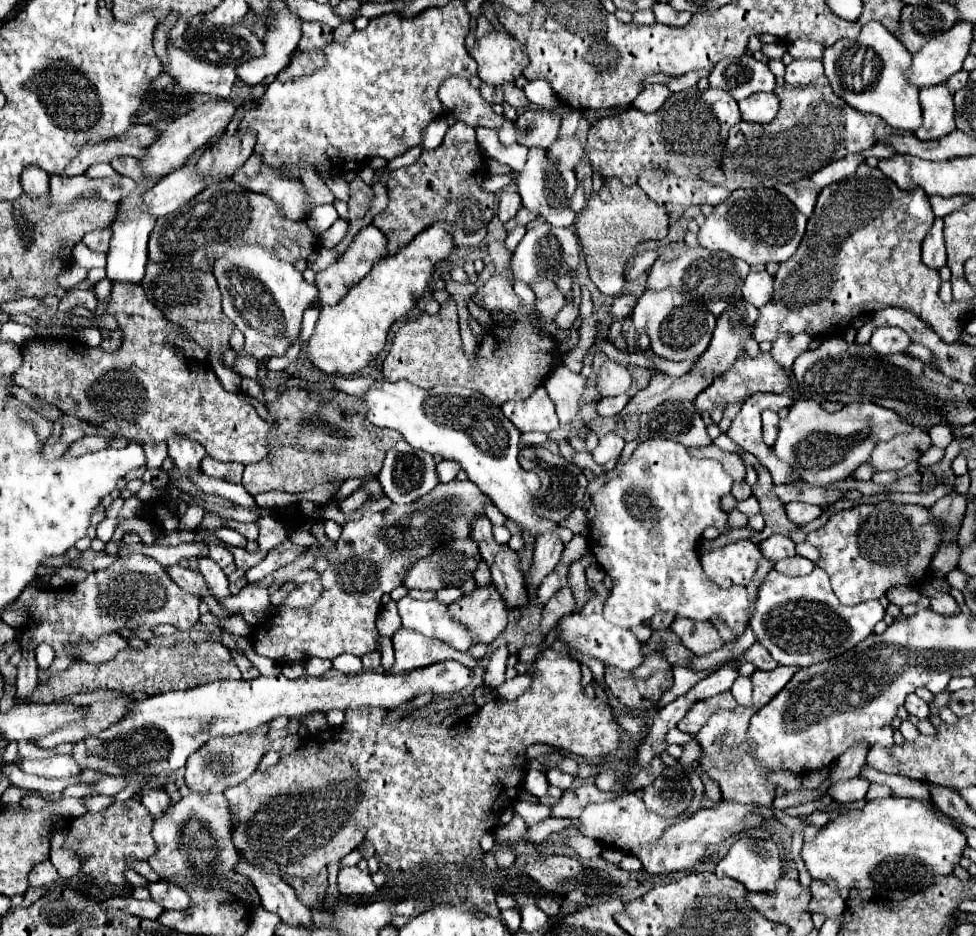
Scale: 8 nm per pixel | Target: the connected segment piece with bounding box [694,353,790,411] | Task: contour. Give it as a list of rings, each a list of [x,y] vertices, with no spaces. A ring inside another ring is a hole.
[[[762,353],[758,357],[740,357],[732,369],[728,369],[722,377],[716,377],[716,381],[694,401],[696,411],[710,411],[716,403],[736,403],[744,399],[744,395],[754,395],[754,393],[786,393],[790,385],[790,377],[784,373],[784,369],[774,361],[772,353]]]

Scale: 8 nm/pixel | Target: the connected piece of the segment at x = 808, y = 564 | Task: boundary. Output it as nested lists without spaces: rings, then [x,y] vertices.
[[[794,555],[794,557],[788,557],[788,559],[782,559],[776,563],[776,569],[784,575],[792,575],[792,577],[798,577],[798,575],[808,575],[816,565],[812,565],[812,561],[800,557],[800,555]]]

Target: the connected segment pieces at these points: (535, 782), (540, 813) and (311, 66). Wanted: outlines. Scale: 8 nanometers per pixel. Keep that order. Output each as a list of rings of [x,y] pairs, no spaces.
[[[528,769],[526,775],[524,775],[524,789],[526,789],[528,793],[532,793],[534,797],[542,797],[542,795],[546,795],[546,789],[548,789],[546,775],[544,775],[542,771]]]
[[[518,801],[518,803],[514,803],[514,809],[526,819],[528,825],[550,817],[550,807],[546,807],[546,805],[534,805],[534,803],[526,803],[526,801]]]
[[[298,51],[296,57],[290,61],[288,69],[280,71],[276,79],[280,81],[290,81],[296,77],[304,77],[312,71],[316,71],[324,63],[324,55],[320,51]]]

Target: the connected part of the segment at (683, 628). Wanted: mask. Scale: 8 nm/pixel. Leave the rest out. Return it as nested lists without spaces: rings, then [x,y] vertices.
[[[676,617],[670,629],[680,637],[682,645],[690,649],[694,655],[706,655],[724,645],[716,627],[708,621],[692,621],[692,619]]]

